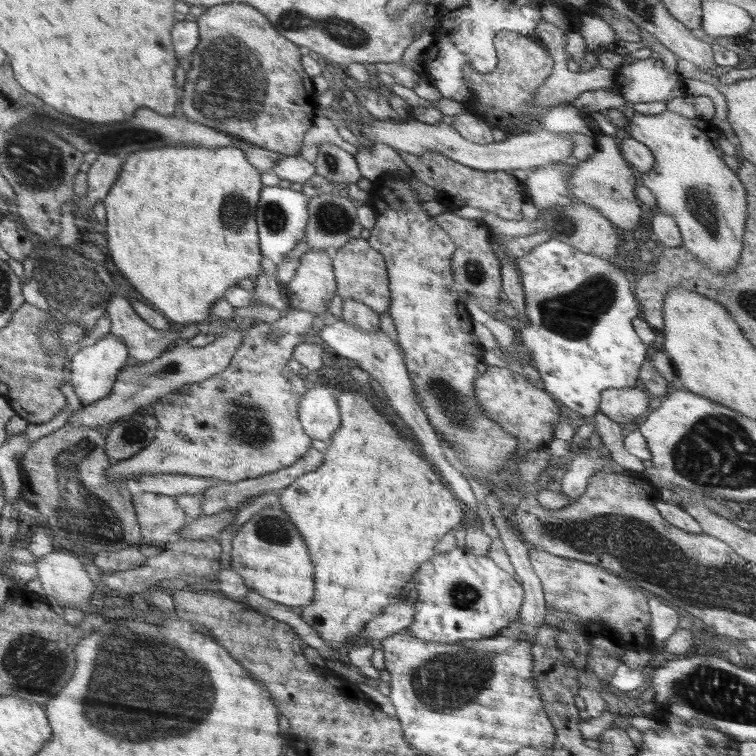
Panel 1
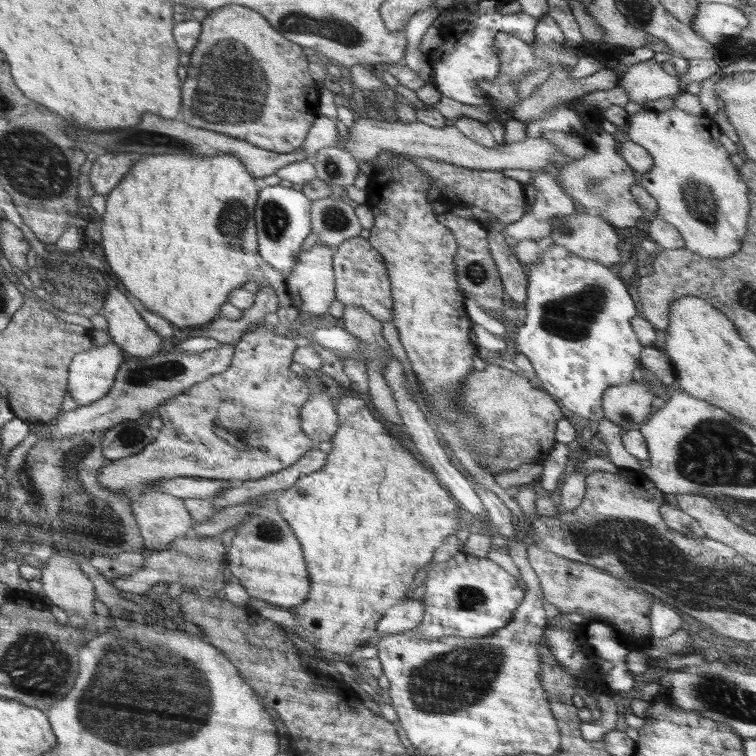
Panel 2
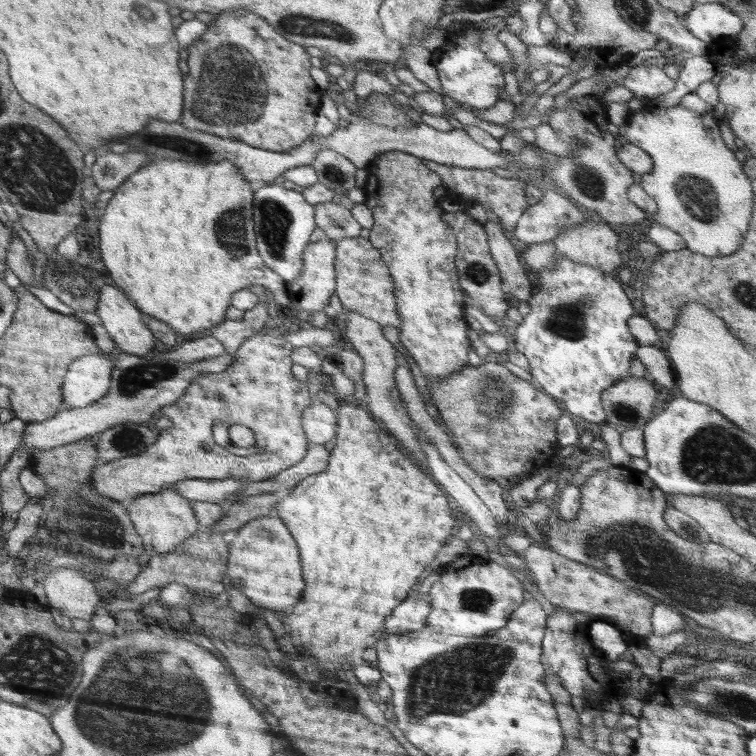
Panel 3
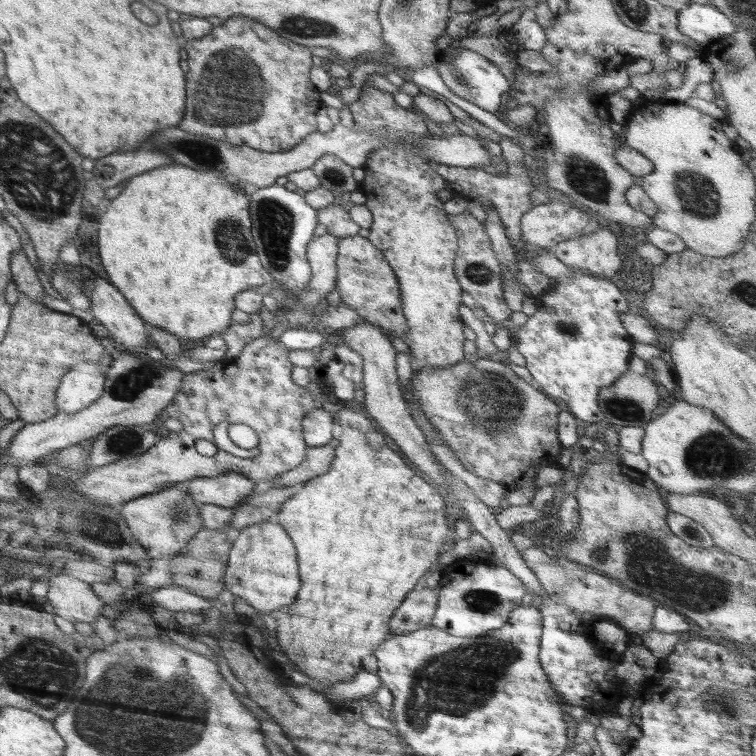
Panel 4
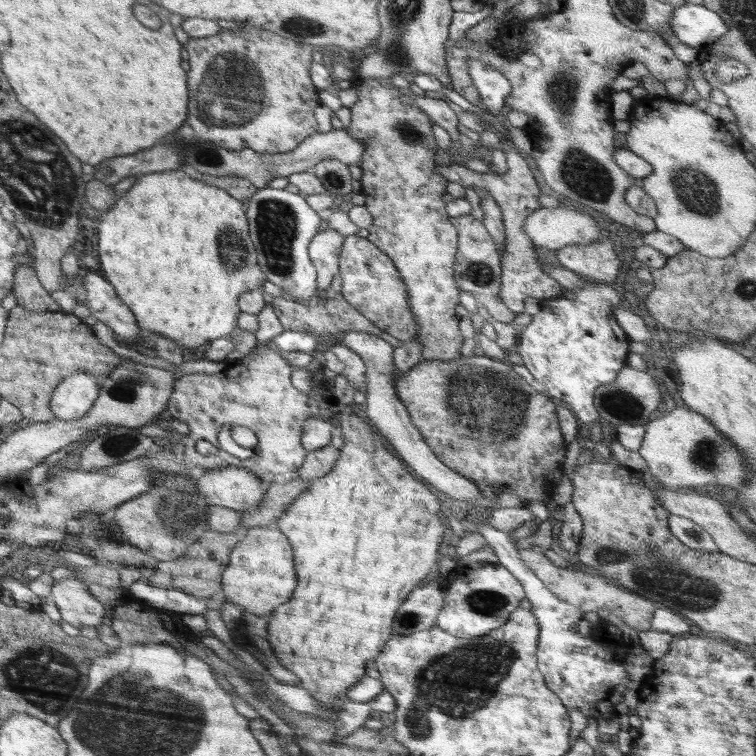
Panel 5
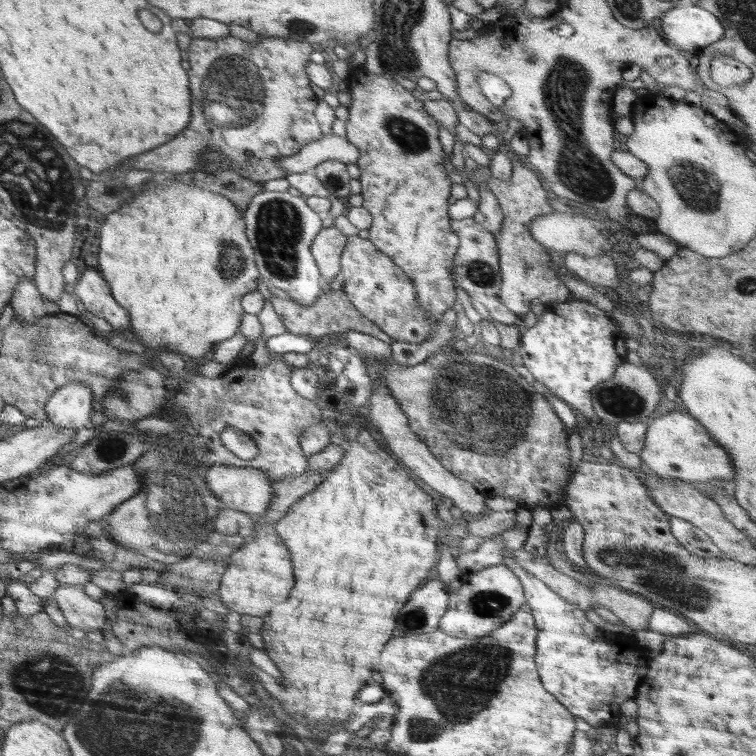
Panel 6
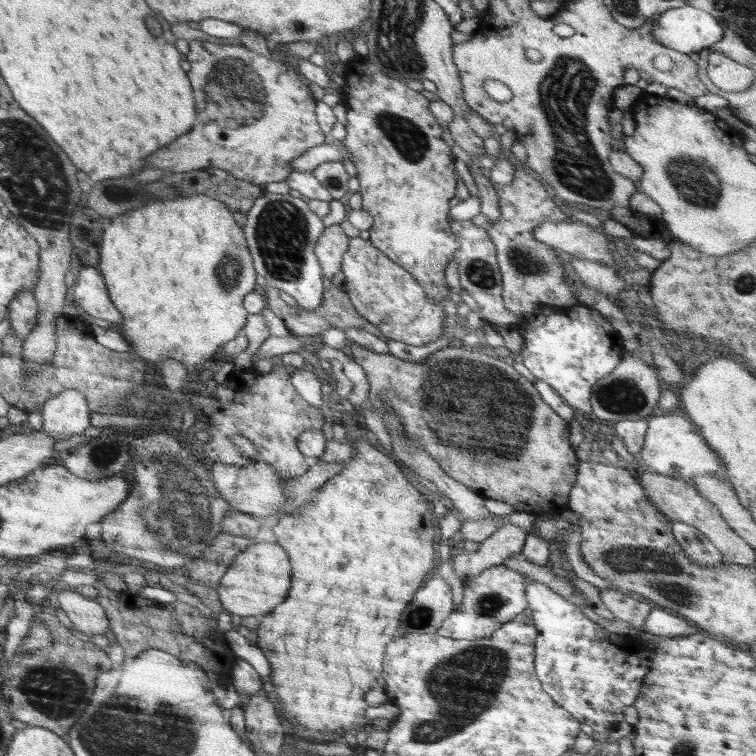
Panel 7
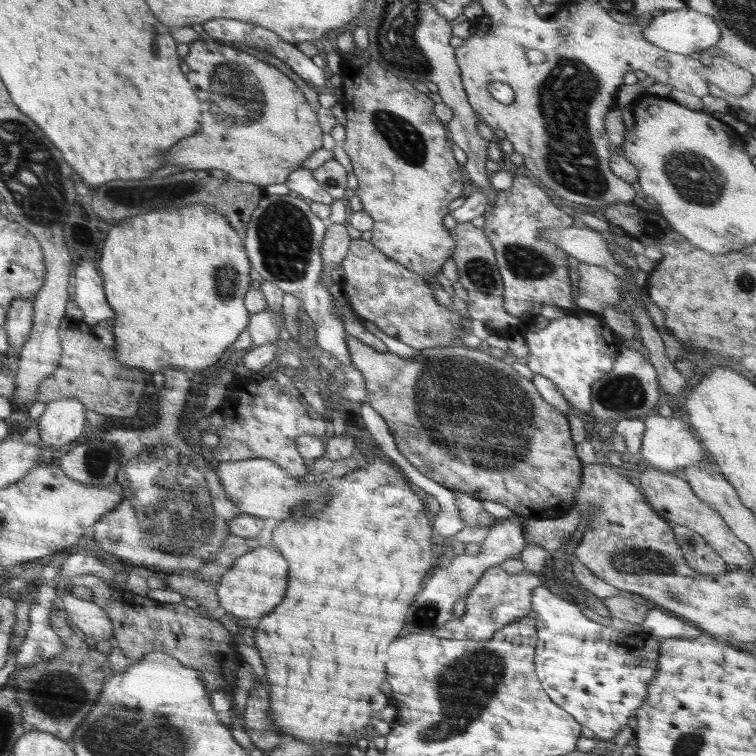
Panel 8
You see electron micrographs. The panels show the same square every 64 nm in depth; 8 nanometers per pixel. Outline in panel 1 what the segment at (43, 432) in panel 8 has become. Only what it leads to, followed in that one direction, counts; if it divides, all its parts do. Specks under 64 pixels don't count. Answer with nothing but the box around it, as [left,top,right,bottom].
[69,332,131,404]

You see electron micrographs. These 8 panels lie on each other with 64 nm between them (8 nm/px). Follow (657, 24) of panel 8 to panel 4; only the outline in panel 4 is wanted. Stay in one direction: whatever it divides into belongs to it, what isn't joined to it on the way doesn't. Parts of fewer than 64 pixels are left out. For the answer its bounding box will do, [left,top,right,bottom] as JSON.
[677,2,736,45]

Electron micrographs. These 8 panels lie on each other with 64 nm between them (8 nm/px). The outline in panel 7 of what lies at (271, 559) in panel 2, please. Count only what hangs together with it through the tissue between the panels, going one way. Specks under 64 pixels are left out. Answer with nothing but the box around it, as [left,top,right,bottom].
[217,543,292,617]

